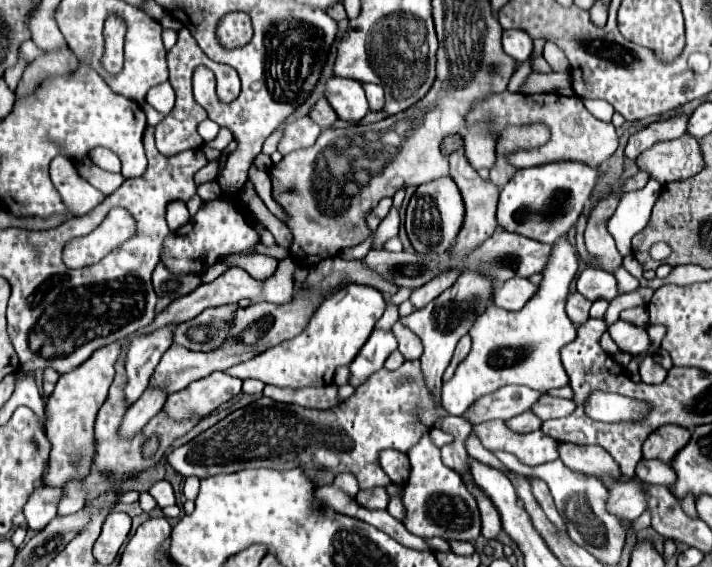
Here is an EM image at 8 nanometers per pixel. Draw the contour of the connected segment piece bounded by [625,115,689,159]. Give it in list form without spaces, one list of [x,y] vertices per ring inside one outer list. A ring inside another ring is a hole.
[[[677,115],[677,117],[671,117],[667,121],[655,121],[649,127],[641,129],[639,133],[631,135],[631,139],[629,139],[627,147],[625,147],[625,157],[637,159],[637,155],[647,151],[655,143],[681,137],[685,133],[687,119],[689,119],[689,115]]]

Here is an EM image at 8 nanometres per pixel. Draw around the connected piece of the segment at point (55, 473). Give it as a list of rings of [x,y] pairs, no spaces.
[[[131,337],[95,351],[95,355],[91,355],[91,359],[87,359],[75,371],[59,377],[55,391],[49,395],[45,405],[45,411],[47,411],[45,433],[51,443],[49,467],[43,477],[45,483],[51,483],[55,487],[65,487],[69,481],[79,481],[89,475],[93,457],[95,457],[95,431],[93,431],[95,415],[99,407],[105,403],[107,391],[113,383],[113,375],[115,375],[113,365],[119,357],[121,345],[129,339]]]

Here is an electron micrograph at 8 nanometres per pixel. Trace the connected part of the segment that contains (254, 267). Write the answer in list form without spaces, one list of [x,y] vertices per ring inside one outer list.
[[[229,253],[229,255],[223,255],[219,261],[223,261],[225,265],[235,265],[235,267],[241,267],[245,269],[253,279],[257,281],[265,281],[269,279],[275,271],[277,271],[277,265],[279,261],[273,259],[273,257],[265,257],[265,255],[245,255],[245,253]]]

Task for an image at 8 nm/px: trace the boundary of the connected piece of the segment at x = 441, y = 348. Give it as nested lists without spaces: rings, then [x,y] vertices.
[[[467,271],[453,283],[453,287],[445,289],[425,309],[415,311],[407,317],[401,317],[401,323],[405,327],[409,327],[415,335],[419,335],[419,339],[423,341],[421,367],[423,367],[427,385],[437,399],[441,399],[441,375],[453,357],[453,349],[455,349],[459,337],[463,337],[469,331],[469,327],[473,325],[477,315],[481,315],[491,305],[491,287],[493,285],[495,283],[491,279],[481,277],[477,271]]]

